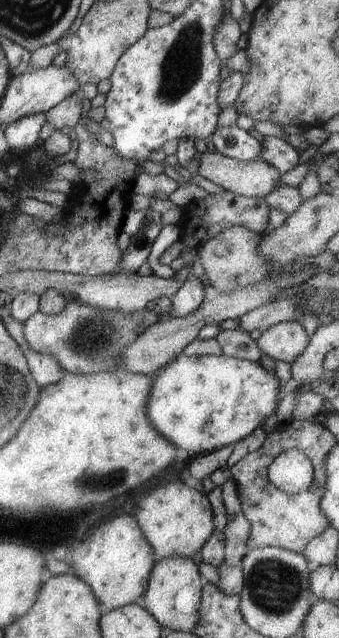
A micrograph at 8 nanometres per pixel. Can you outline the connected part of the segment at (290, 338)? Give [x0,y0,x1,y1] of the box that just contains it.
[256,322,310,364]

